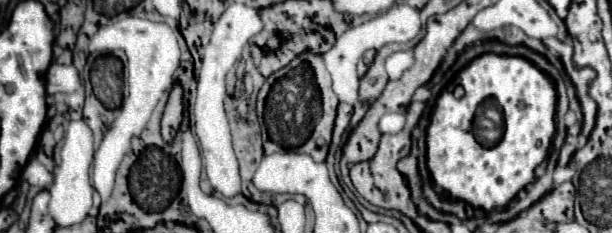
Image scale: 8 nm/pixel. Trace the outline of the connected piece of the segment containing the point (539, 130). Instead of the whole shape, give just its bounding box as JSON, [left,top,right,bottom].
[426,52,556,212]

